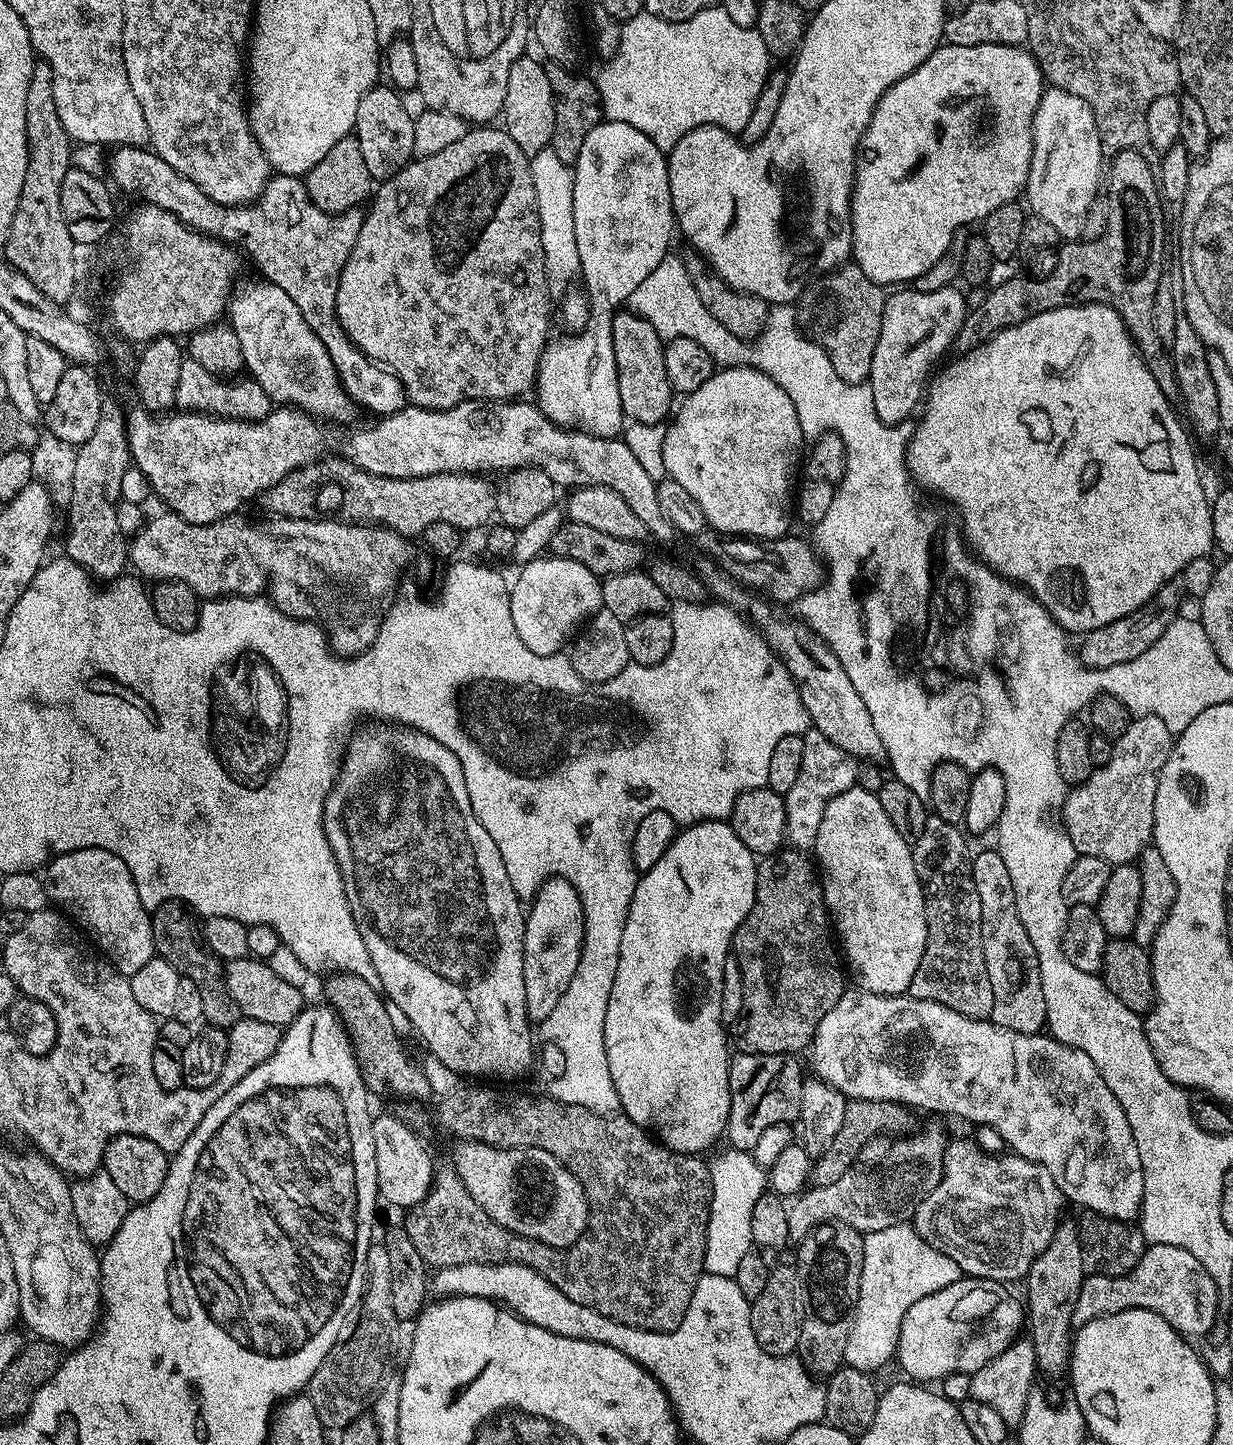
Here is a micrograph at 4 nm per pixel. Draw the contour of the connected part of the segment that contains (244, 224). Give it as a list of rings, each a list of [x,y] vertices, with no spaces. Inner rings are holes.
[[[116,146],[111,149],[112,157],[107,157],[106,172],[112,175],[111,183],[117,189],[121,188],[128,196],[137,196],[137,201],[153,204],[170,214],[174,214],[187,228],[192,228],[204,236],[212,236],[216,240],[223,240],[229,246],[244,247],[243,255],[256,263],[256,268],[261,272],[263,279],[269,284],[277,284],[290,296],[294,306],[302,310],[302,318],[322,338],[326,350],[340,375],[340,383],[348,391],[348,397],[359,407],[363,406],[374,412],[376,416],[389,416],[398,410],[407,407],[407,396],[404,393],[402,382],[385,370],[381,365],[363,356],[350,342],[350,338],[342,330],[336,317],[336,295],[338,294],[338,278],[342,274],[342,266],[346,266],[346,258],[350,258],[350,250],[354,250],[354,242],[358,242],[358,230],[362,230],[364,212],[360,208],[352,208],[343,214],[333,214],[318,210],[306,190],[303,179],[299,176],[273,175],[264,193],[252,203],[243,206],[229,206],[214,202],[214,198],[206,198],[194,182],[182,178],[170,162],[166,162],[154,150],[144,146]]]

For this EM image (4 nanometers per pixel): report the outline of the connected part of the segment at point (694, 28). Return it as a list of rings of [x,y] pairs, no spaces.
[[[722,7],[707,8],[698,14],[694,14],[685,20],[663,20],[648,11],[639,12],[634,18],[623,21],[620,29],[620,45],[618,50],[612,56],[611,60],[603,65],[600,76],[598,75],[598,87],[600,89],[600,107],[603,115],[608,120],[614,122],[629,123],[635,129],[642,131],[658,146],[659,150],[665,154],[671,152],[672,147],[679,142],[683,136],[690,130],[694,130],[703,124],[713,124],[722,130],[733,134],[740,134],[746,126],[746,122],[750,119],[750,114],[754,111],[755,102],[758,101],[759,94],[762,93],[763,84],[768,78],[770,71],[770,53],[766,42],[762,42],[759,32],[755,28],[747,28],[746,26],[737,26],[730,19],[730,14],[726,14],[726,10]]]

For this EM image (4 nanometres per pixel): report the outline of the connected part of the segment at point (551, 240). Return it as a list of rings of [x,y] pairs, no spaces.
[[[551,146],[543,148],[538,154],[530,157],[530,178],[534,178],[534,198],[538,206],[538,222],[542,234],[542,250],[544,251],[544,265],[548,275],[548,283],[553,293],[560,294],[569,287],[572,279],[579,277],[580,266],[578,258],[578,247],[574,234],[574,182],[573,165],[562,162],[558,154]]]

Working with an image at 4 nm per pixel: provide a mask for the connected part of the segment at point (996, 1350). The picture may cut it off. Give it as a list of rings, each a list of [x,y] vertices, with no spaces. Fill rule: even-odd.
[[[964,1276],[958,1282],[946,1286],[946,1290],[938,1290],[910,1306],[906,1318],[902,1320],[902,1330],[898,1338],[895,1359],[900,1360],[900,1368],[907,1379],[912,1382],[932,1382],[928,1380],[944,1380],[955,1372],[971,1374],[982,1370],[990,1358],[998,1358],[998,1354],[1006,1351],[1013,1340],[1021,1335],[1026,1324],[1026,1308],[1007,1292],[1005,1285],[999,1280],[983,1280],[977,1276]]]

